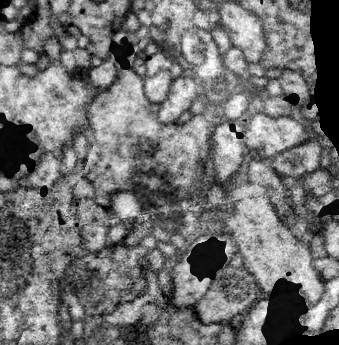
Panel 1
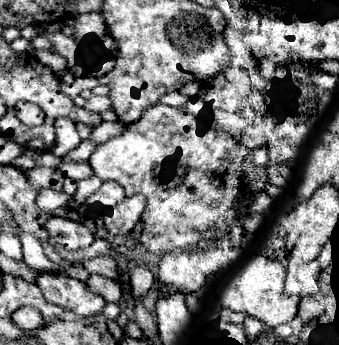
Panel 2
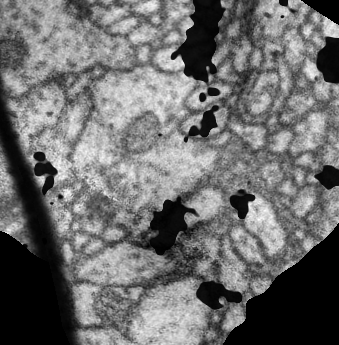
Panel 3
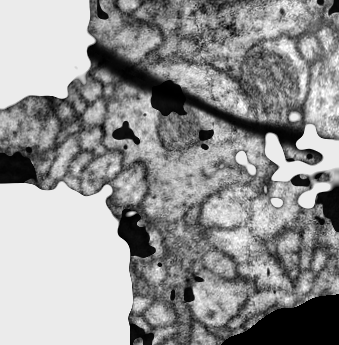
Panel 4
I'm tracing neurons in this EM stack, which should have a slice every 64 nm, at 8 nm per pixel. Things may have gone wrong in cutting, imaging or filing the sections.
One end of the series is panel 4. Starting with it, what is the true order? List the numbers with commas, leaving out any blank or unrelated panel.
4, 3, 2, 1

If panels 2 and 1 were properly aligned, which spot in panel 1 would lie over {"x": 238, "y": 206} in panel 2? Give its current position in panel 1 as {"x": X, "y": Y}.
{"x": 177, "y": 219}

